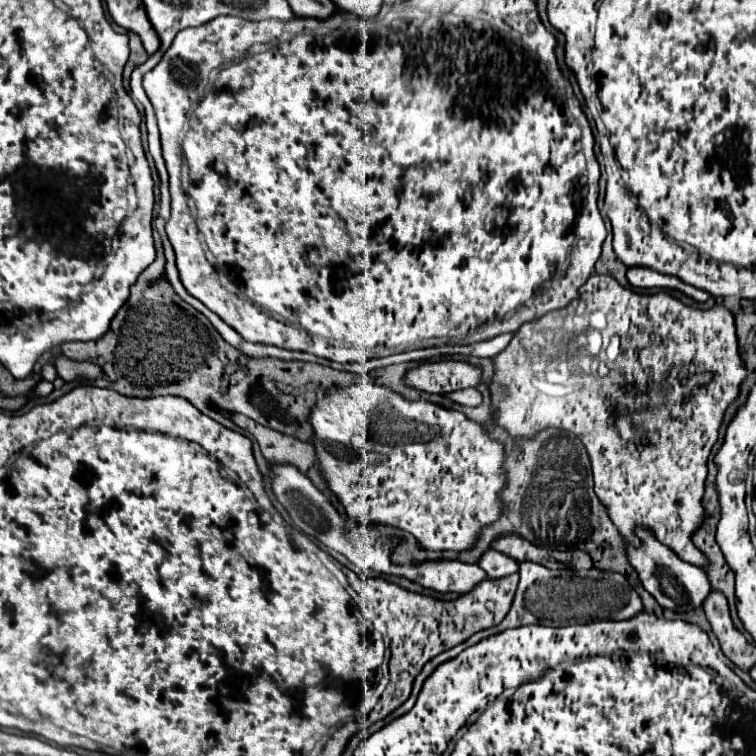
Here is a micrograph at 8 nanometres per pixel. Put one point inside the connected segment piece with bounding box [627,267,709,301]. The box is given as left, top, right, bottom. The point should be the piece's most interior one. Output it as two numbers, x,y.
641,277

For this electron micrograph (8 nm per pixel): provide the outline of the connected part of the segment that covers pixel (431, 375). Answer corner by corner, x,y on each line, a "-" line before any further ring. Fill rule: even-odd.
439,361
423,363
409,369
403,383
425,393
451,393
465,387
475,387
479,383
479,369
463,361

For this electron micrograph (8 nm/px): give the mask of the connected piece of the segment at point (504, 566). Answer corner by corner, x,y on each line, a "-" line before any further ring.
489,549
489,551
485,551
483,555
481,555
481,559
479,559
479,563
477,563
485,573
487,573
487,577
489,579
499,579
499,577
507,577
507,575
511,575
511,573
515,573
519,567
519,563
515,561
515,559
511,559
511,557
507,557
507,555
503,555
503,553
499,553
499,551
495,551
495,549

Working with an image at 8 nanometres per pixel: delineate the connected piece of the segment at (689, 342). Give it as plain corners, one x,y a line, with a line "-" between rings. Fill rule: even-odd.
593,273
593,275
591,275
591,277
589,277
589,279
587,279
587,283
585,283
585,285
583,285
583,287
580,287
580,289
579,289
579,296
578,296
578,298
577,298
577,299
573,299
573,300
572,300
572,301
571,301
571,302
570,302
570,303
569,303
569,304
568,304
568,306
567,306
567,307
565,307
565,309
557,309
557,311
551,311
551,313
547,313
547,314
546,314
546,315
543,315
543,317
541,317
541,319
537,319
537,321
529,321
529,323
525,323
525,325
521,325
521,327
519,327
519,331
517,331
517,333
513,333
513,339
511,339
511,343
509,343
509,347
507,347
507,349
503,349
503,351
501,351
501,353
499,353
499,355
495,355
495,357
493,357
493,377
491,377
491,385
489,385
489,393
491,393
491,417
493,417
493,421
495,421
495,423
497,423
497,427
503,427
503,429
505,429
505,431
507,431
507,433
509,433
509,435
511,435
511,437
513,437
513,439
517,439
517,437
523,437
523,439
531,439
531,437
533,437
533,435
535,435
535,433
539,433
539,431
543,431
543,429
547,429
547,427
555,427
555,429
561,429
561,431
567,431
567,433
573,433
573,435
575,435
575,437
577,437
577,439
579,439
579,441
581,441
581,443
583,443
583,445
585,445
585,449
587,449
587,453
589,453
589,459
591,459
591,465
593,465
593,481
595,481
595,493
597,493
597,497
599,497
599,499
601,499
601,505
603,505
603,507
605,507
605,509
607,509
607,515
609,515
609,519
611,519
611,523
613,523
613,524
614,524
614,525
615,525
615,527
616,527
616,528
617,528
617,529
619,529
619,533
620,533
620,534
621,534
621,536
622,536
622,537
625,537
625,541
627,541
627,543
629,543
629,545
631,545
631,547
639,547
639,545
641,545
641,539
637,539
637,535
635,535
635,531
634,531
634,530
635,530
635,527
637,527
637,525
641,525
641,527
647,527
647,529
651,529
651,531
653,531
653,533
655,533
655,537
657,537
657,539
659,539
659,541
661,541
661,543
663,543
663,545
667,545
667,547
669,547
669,549
671,549
671,551
675,551
675,553
677,553
677,555
679,555
679,557
681,557
681,559
683,559
683,561
687,561
687,563
691,563
691,565
697,565
697,567
705,567
705,565
707,565
707,561
705,561
705,555
703,555
703,553
701,553
701,551
699,551
699,549
697,549
697,547
695,547
695,545
693,545
693,535
695,535
695,531
697,531
697,529
699,529
699,527
701,527
701,525
703,525
703,523
705,523
705,519
707,519
707,517
709,517
709,513
707,513
707,511
705,511
705,509
703,509
703,493
705,493
705,479
707,479
707,457
709,457
709,453
711,453
711,447
713,447
713,445
715,445
715,441
717,441
717,437
719,437
719,429
721,429
721,423
723,423
723,415
725,415
725,411
727,411
727,407
729,407
729,405
731,405
731,403
733,403
733,401
735,401
735,399
737,399
737,397
739,397
739,389
741,389
741,383
743,383
743,381
745,381
745,377
747,377
747,371
745,371
745,363
743,363
743,359
741,359
741,355
739,355
739,347
737,347
737,335
736,335
736,331
737,331
737,329
736,329
736,327
735,327
735,319
733,319
733,315
731,315
731,311
729,311
729,309
725,309
725,307
723,307
723,305
715,305
715,307
711,307
711,309
707,309
707,311
699,311
699,309
695,309
695,307
687,307
687,305
683,305
683,303
681,303
681,301
679,301
679,299
675,299
675,297
673,297
673,295
669,295
669,293
667,293
667,292
665,292
665,291
659,291
659,293
653,293
653,295
641,295
641,293
635,293
635,291
631,291
631,289
625,289
625,287
621,287
621,285
619,285
619,283
617,283
617,281
615,281
615,279
613,279
613,277
611,277
611,275
599,275
599,273
-
703,369
707,369
707,371
711,371
711,373
713,373
713,375
715,375
715,381
713,381
713,383
711,383
711,385
707,385
707,387
705,387
705,389
695,389
695,391
693,391
693,395
691,395
691,399
689,399
689,401
691,401
691,411
687,411
687,417
681,417
681,419
683,419
683,423
681,423
681,419
675,419
675,421
667,421
667,423
665,423
665,425
663,425
663,427
661,427
661,429
659,429
659,431
657,431
657,433
647,433
647,431
643,431
643,435
645,435
645,437
647,437
647,439
645,439
645,443
637,443
637,441
631,441
631,443
625,443
625,441
623,441
623,439
621,439
621,435
619,435
619,431
617,431
617,429
615,429
615,427
611,427
611,421
609,421
609,413
611,413
611,409
609,409
609,405
605,405
605,399
603,399
603,397
605,397
605,395
611,395
611,393
615,393
615,391
617,391
617,389
619,389
619,387
621,387
621,385
625,385
625,383
629,383
629,381
631,381
631,383
633,383
633,385
635,385
635,389
637,389
637,391
639,391
639,393
645,393
645,391
647,391
647,385
649,385
649,383
651,383
651,381
653,381
653,377
651,377
651,375
653,375
653,373
655,373
655,381
663,381
663,379
667,379
667,377
669,377
669,375
671,375
671,373
675,373
675,371
691,371
691,373
695,373
695,371
703,371

